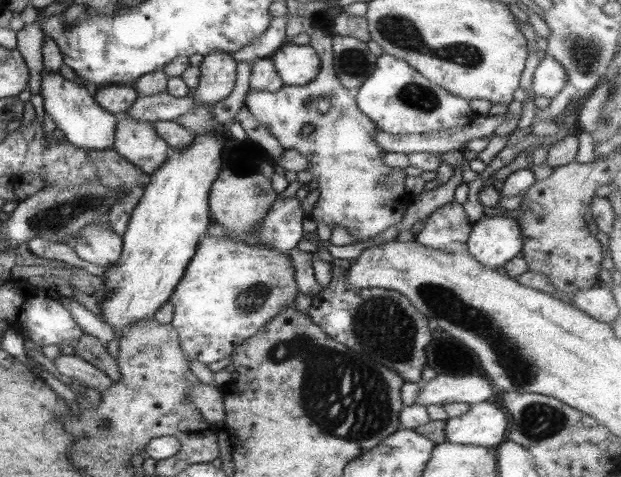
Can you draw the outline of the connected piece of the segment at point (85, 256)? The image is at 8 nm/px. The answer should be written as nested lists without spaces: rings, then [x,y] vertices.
[[[91,225],[80,229],[72,244],[82,260],[98,264],[102,268],[109,268],[117,262],[122,252],[122,245],[122,236],[110,227]]]

